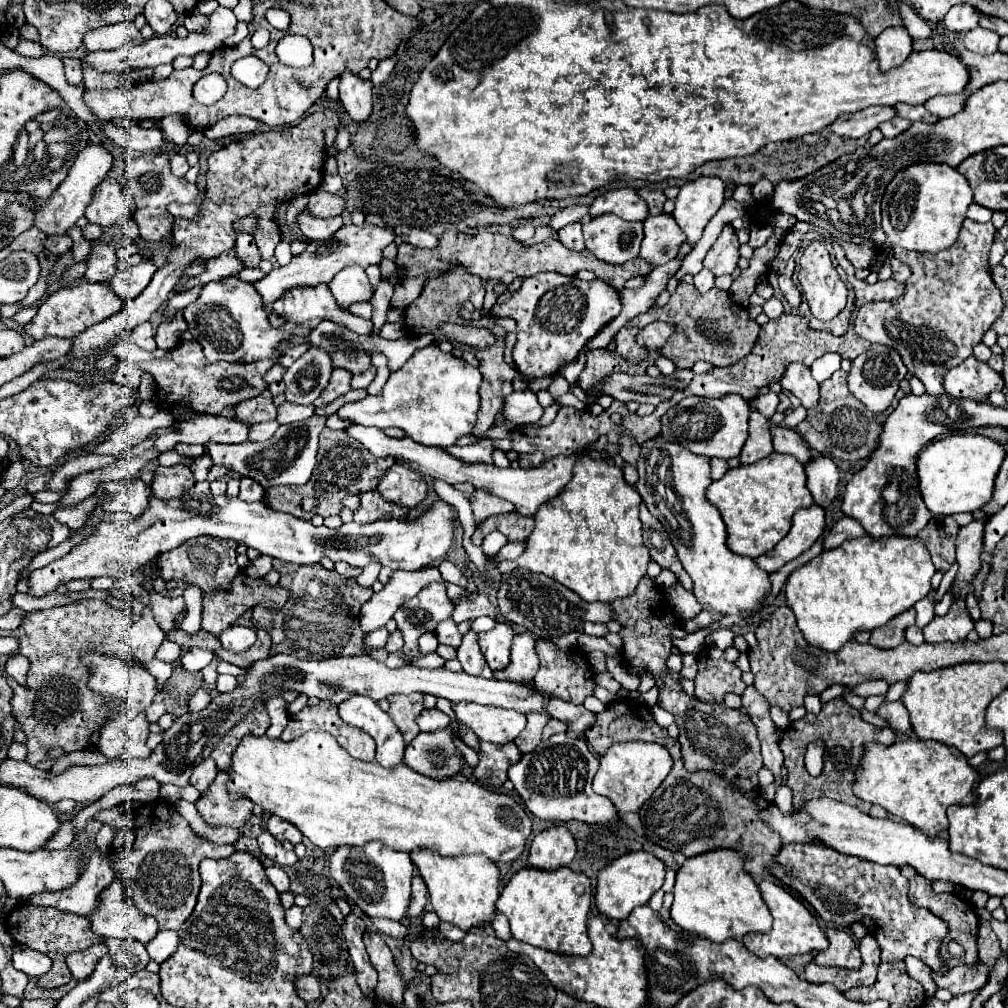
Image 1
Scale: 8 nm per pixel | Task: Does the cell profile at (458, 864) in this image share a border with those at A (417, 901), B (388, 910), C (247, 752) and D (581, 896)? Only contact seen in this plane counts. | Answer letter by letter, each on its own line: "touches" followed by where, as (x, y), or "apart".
A: touches (425, 884)
B: touches (412, 861)
C: touches (456, 854)
D: touches (497, 899)

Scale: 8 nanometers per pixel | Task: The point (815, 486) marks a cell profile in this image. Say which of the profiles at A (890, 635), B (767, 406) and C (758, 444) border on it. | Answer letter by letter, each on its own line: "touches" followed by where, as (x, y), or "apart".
A: apart
B: apart
C: apart

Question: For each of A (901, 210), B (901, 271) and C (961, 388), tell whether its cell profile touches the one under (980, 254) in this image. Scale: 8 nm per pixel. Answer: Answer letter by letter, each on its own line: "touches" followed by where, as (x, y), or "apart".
A: touches (931, 252)
B: touches (908, 267)
C: touches (949, 369)

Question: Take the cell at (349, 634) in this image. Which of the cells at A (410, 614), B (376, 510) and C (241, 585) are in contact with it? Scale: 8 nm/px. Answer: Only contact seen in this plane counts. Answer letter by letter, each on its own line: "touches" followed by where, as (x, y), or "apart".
A: apart
B: apart
C: touches (283, 603)

